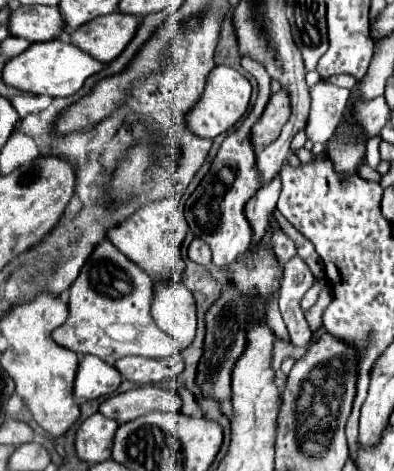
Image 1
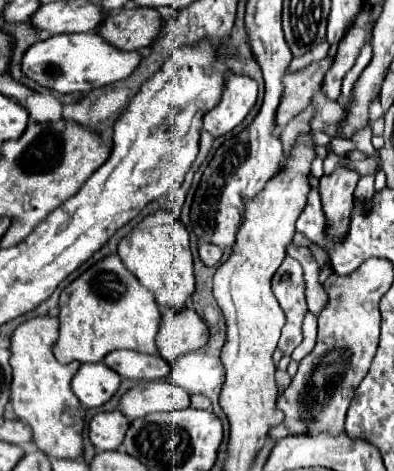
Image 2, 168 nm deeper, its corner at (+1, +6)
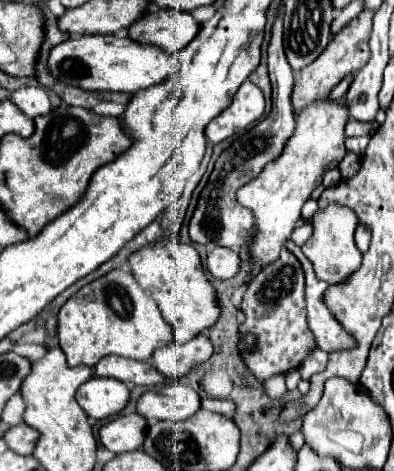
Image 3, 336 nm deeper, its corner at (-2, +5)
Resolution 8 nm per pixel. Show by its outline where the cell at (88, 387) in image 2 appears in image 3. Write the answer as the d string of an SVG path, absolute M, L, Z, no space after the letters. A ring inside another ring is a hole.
M92 377L84 385L80 385L76 393L76 401L92 419L108 419L118 415L130 401L130 389L126 383L116 379Z

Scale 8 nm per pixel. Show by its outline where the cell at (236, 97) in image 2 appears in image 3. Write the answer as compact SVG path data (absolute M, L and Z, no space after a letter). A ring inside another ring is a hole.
M244 81L238 93L234 95L230 107L222 111L218 117L214 117L210 125L206 125L204 135L212 143L220 143L232 137L234 133L246 129L262 115L264 115L264 95L260 87L256 87L252 81Z

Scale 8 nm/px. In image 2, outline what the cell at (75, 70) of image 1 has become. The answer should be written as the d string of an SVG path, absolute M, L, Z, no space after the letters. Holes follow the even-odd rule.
M95 32L83 34L59 34L47 40L35 42L21 60L21 72L37 82L43 88L73 94L73 92L91 92L95 88L113 84L127 78L139 64L139 52L123 52L109 46Z

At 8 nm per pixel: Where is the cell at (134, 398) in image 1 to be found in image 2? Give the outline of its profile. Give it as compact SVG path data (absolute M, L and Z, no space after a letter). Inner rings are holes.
M169 380L139 382L119 400L119 410L129 416L129 420L141 418L149 412L171 412L183 408L189 408L189 394Z

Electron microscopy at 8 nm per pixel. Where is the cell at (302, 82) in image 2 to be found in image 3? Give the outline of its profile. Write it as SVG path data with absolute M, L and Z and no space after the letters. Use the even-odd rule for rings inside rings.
M364 9L356 19L352 19L340 33L334 33L328 47L324 49L324 53L312 63L306 65L300 75L296 77L296 85L294 85L294 93L292 93L292 105L296 111L304 109L306 105L310 105L316 99L326 97L344 77L356 73L364 63L368 63L370 57L370 49L368 49L368 37L372 33L372 13L370 9Z

